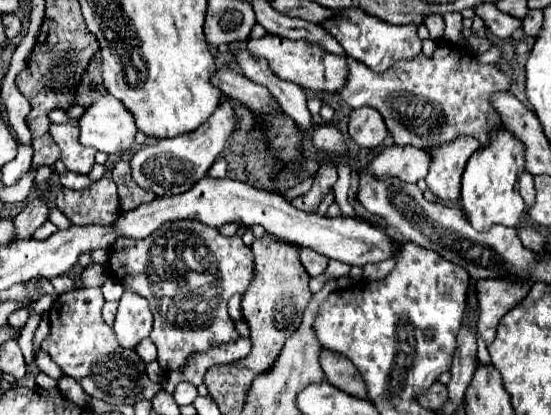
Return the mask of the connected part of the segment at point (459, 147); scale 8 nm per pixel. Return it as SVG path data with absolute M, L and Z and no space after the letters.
M457 137L449 143L439 143L435 147L427 147L431 157L429 175L425 177L427 187L441 201L457 203L461 191L461 173L469 157L479 151L483 145L473 137Z

